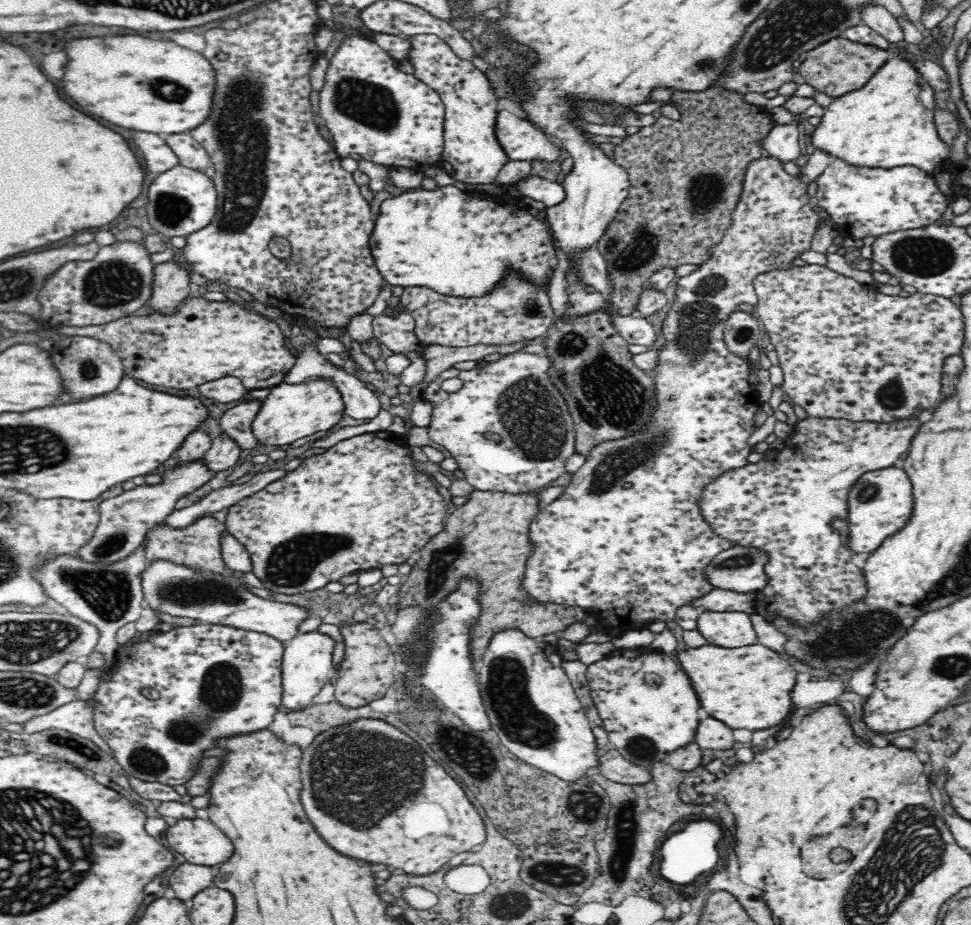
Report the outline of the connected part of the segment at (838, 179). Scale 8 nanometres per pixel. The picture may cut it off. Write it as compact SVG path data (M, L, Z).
M835 160L817 178L816 208L827 212L828 218L836 223L836 233L843 238L863 239L865 236L879 237L891 232L902 232L936 223L946 210L944 194L936 188L934 177L929 172L914 166L902 166L884 170L882 168L855 168L844 160Z

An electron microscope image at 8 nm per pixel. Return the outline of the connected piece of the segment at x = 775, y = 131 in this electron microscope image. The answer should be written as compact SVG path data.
M796 116L795 120L788 124L775 124L762 142L762 147L783 166L799 157L798 123L802 119L802 117Z

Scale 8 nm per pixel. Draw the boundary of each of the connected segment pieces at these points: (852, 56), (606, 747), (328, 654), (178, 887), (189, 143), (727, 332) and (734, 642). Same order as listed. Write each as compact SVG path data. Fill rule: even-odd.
M839 36L809 50L796 64L796 71L815 90L834 98L862 88L871 76L874 76L874 73L889 60L890 54L886 49L852 42Z
M590 723L590 727L596 738L596 755L598 755L598 766L594 766L591 772L600 773L606 779L618 784L641 785L652 780L652 770L634 765L616 751L602 725Z
M313 630L294 636L293 640L285 643L282 659L283 695L281 704L296 712L313 704L313 698L322 690L326 681L333 675L333 652L335 641L330 636Z
M188 862L180 864L174 872L172 872L172 876L170 876L170 887L176 892L176 898L182 900L188 908L190 908L192 898L201 890L212 887L213 883L214 874L212 873L212 868L210 866Z
M174 134L164 138L166 145L174 151L179 159L179 164L204 172L211 167L211 161L206 150L188 134Z
M734 310L721 327L723 341L736 356L748 358L750 348L760 340L760 326L751 313Z
M702 611L696 621L696 629L709 643L722 648L738 648L757 642L756 632L746 612Z

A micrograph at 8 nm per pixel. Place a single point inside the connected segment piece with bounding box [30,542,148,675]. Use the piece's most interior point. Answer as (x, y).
(108, 595)

